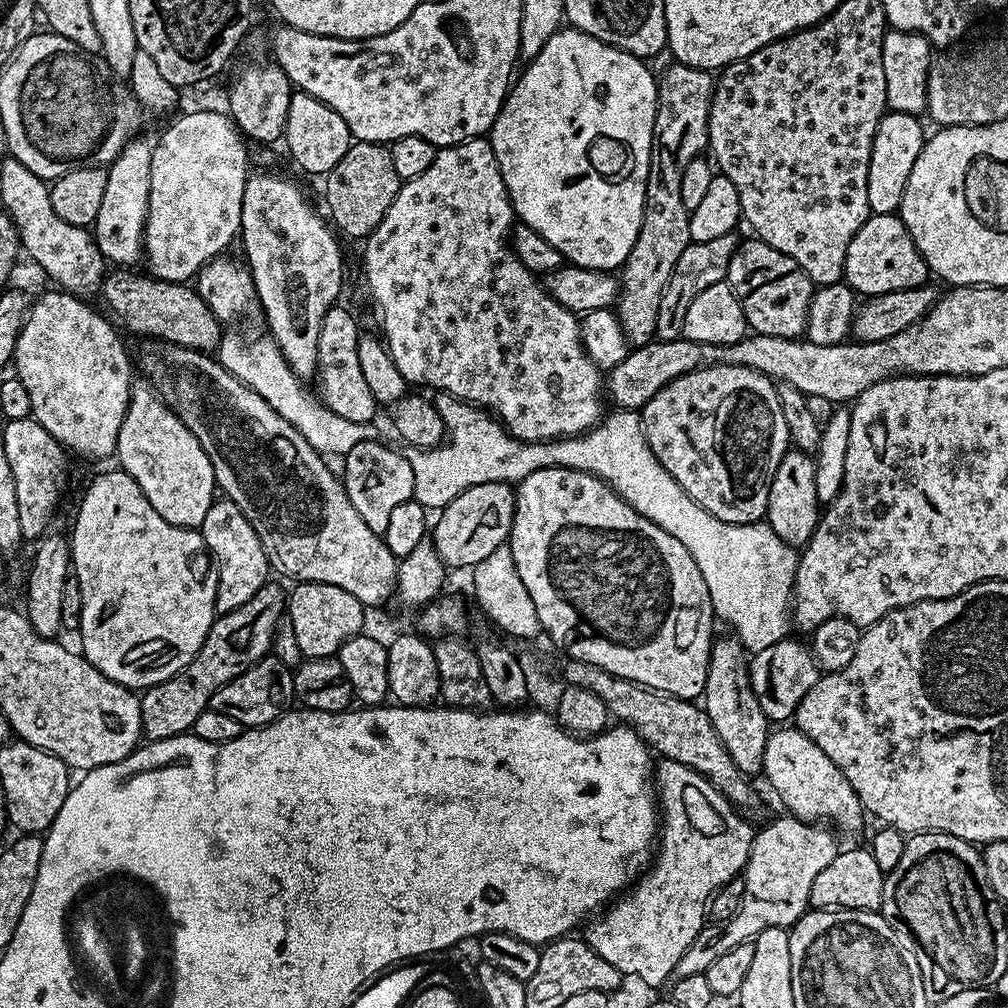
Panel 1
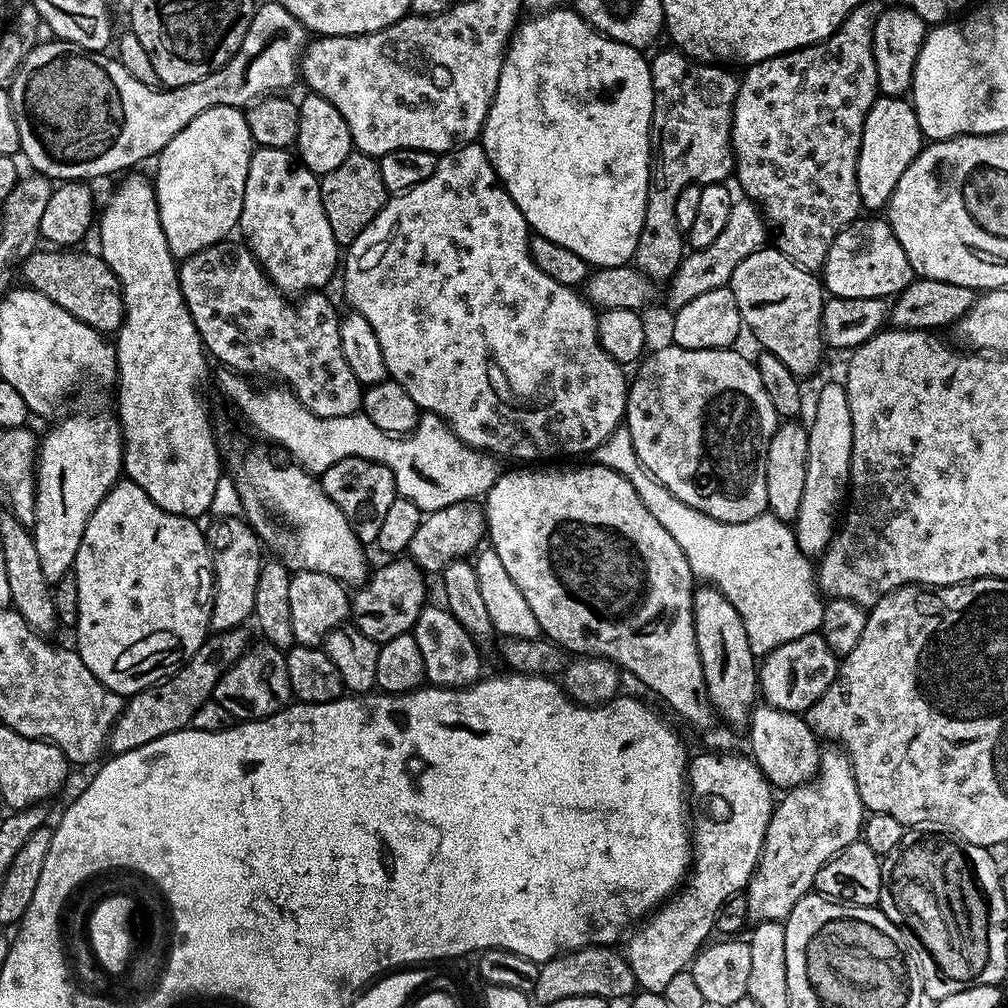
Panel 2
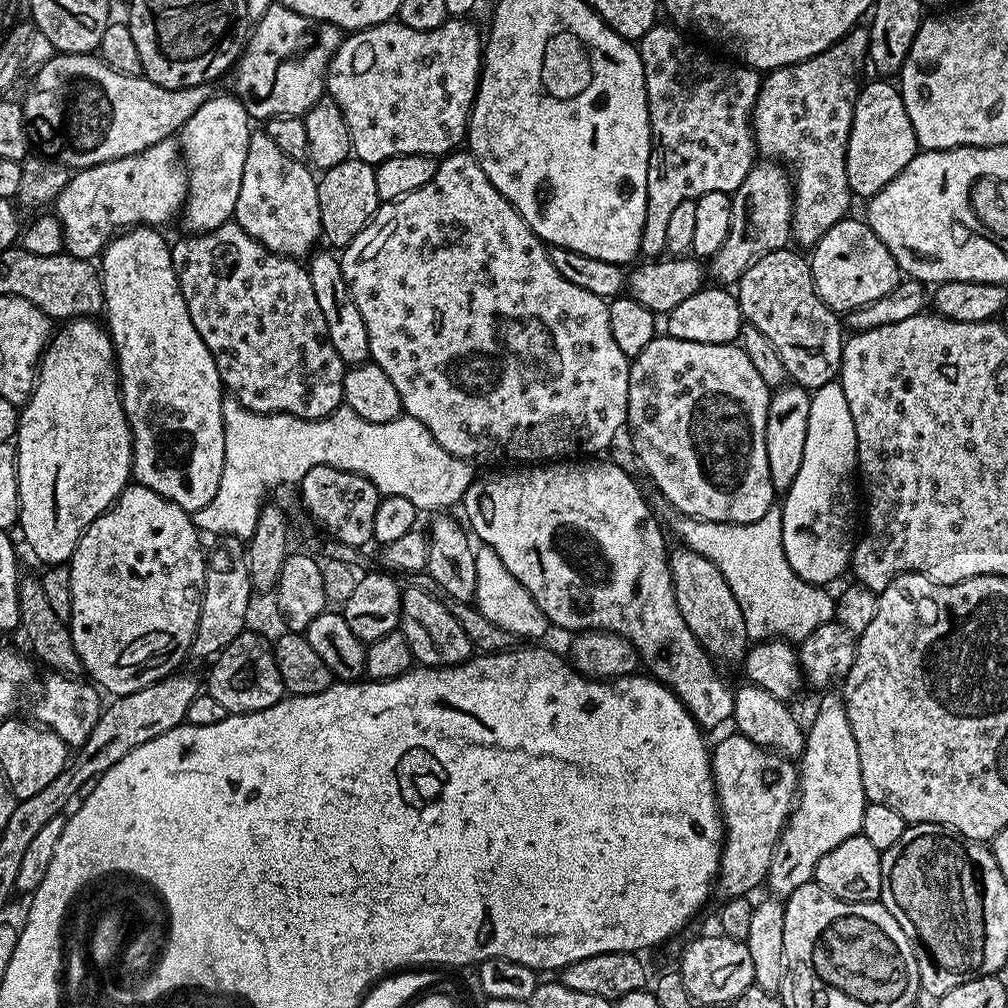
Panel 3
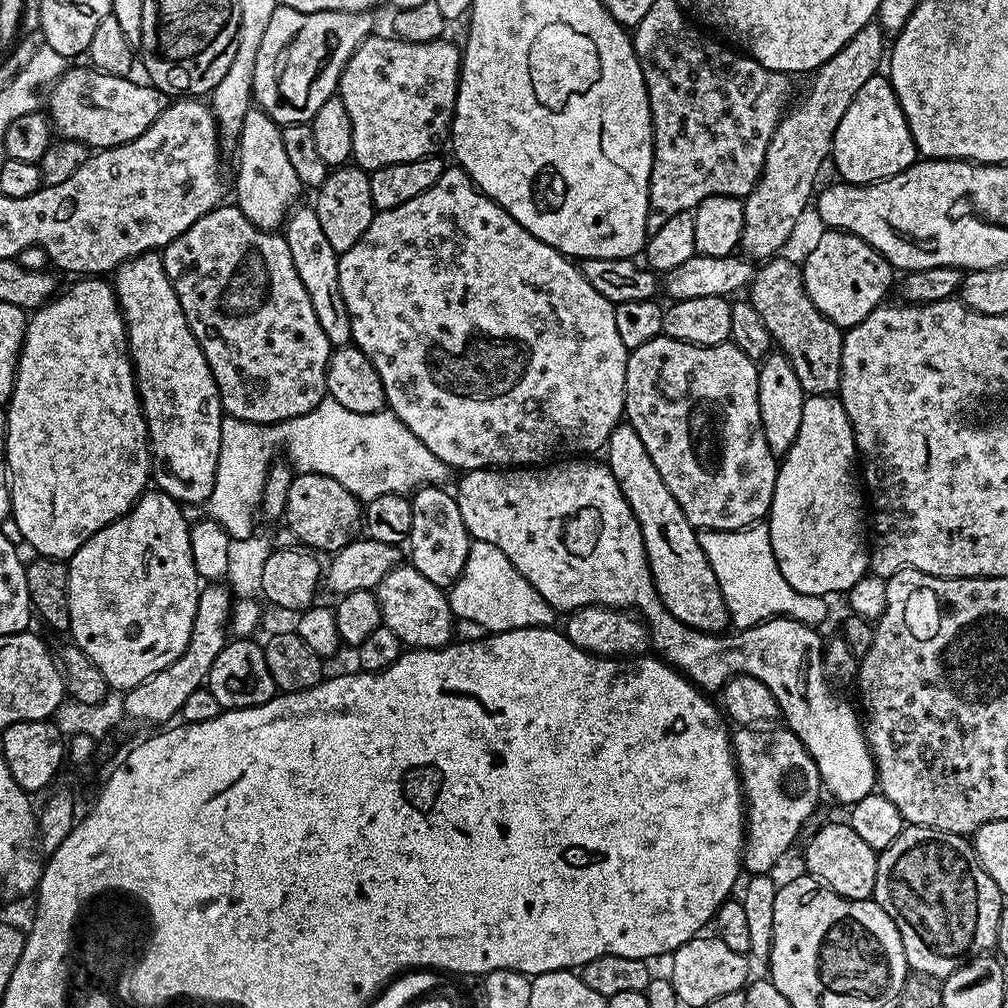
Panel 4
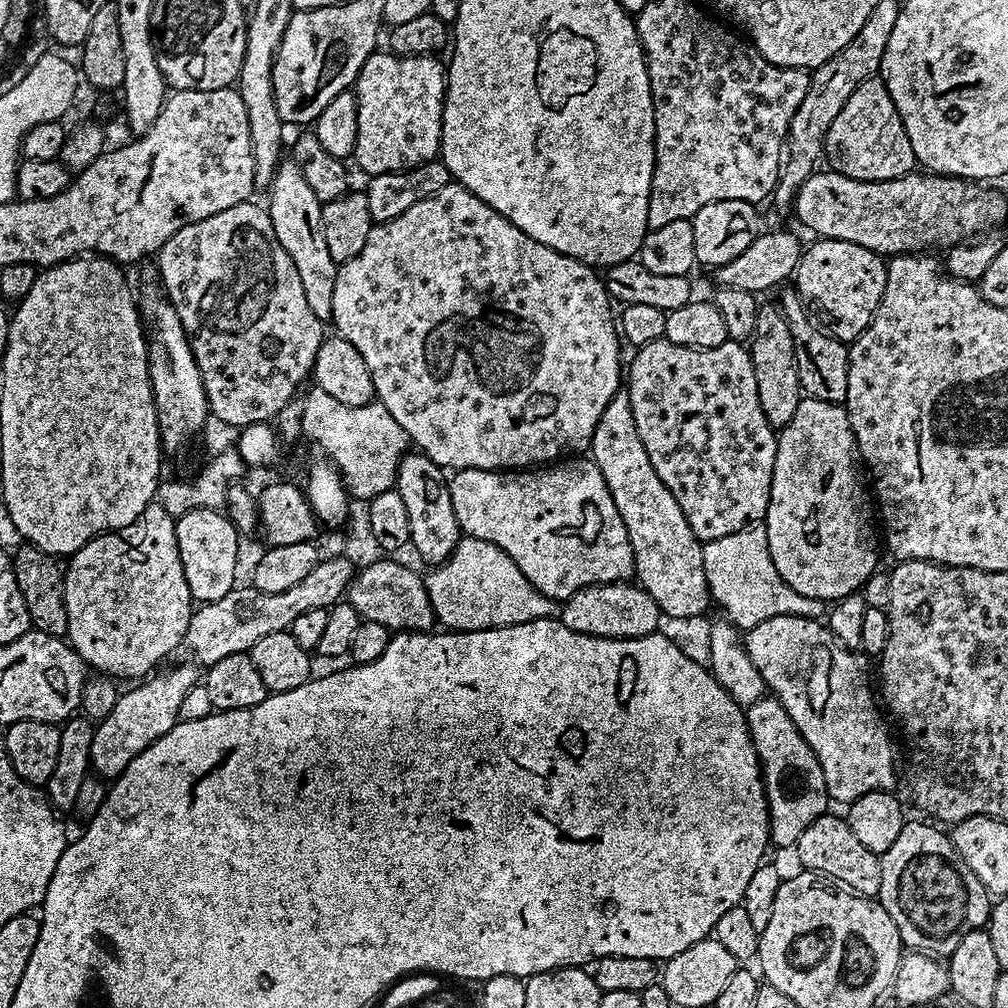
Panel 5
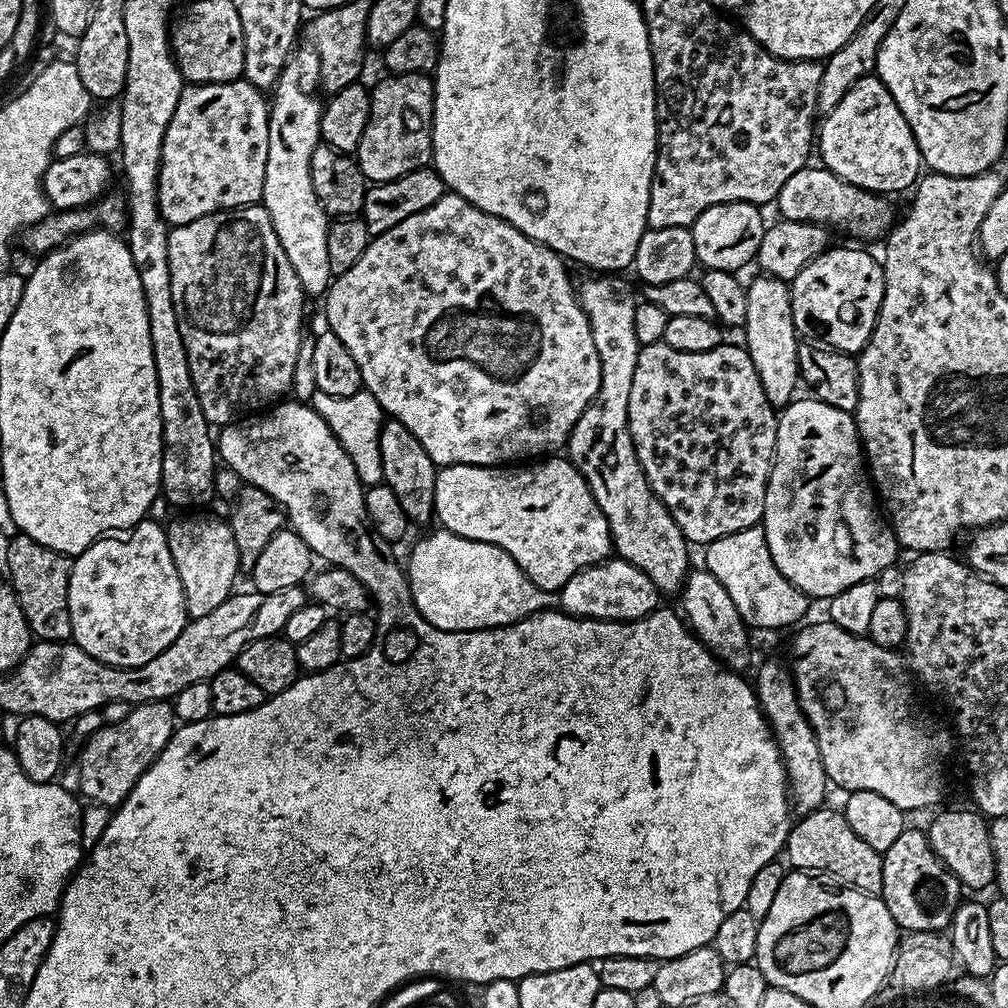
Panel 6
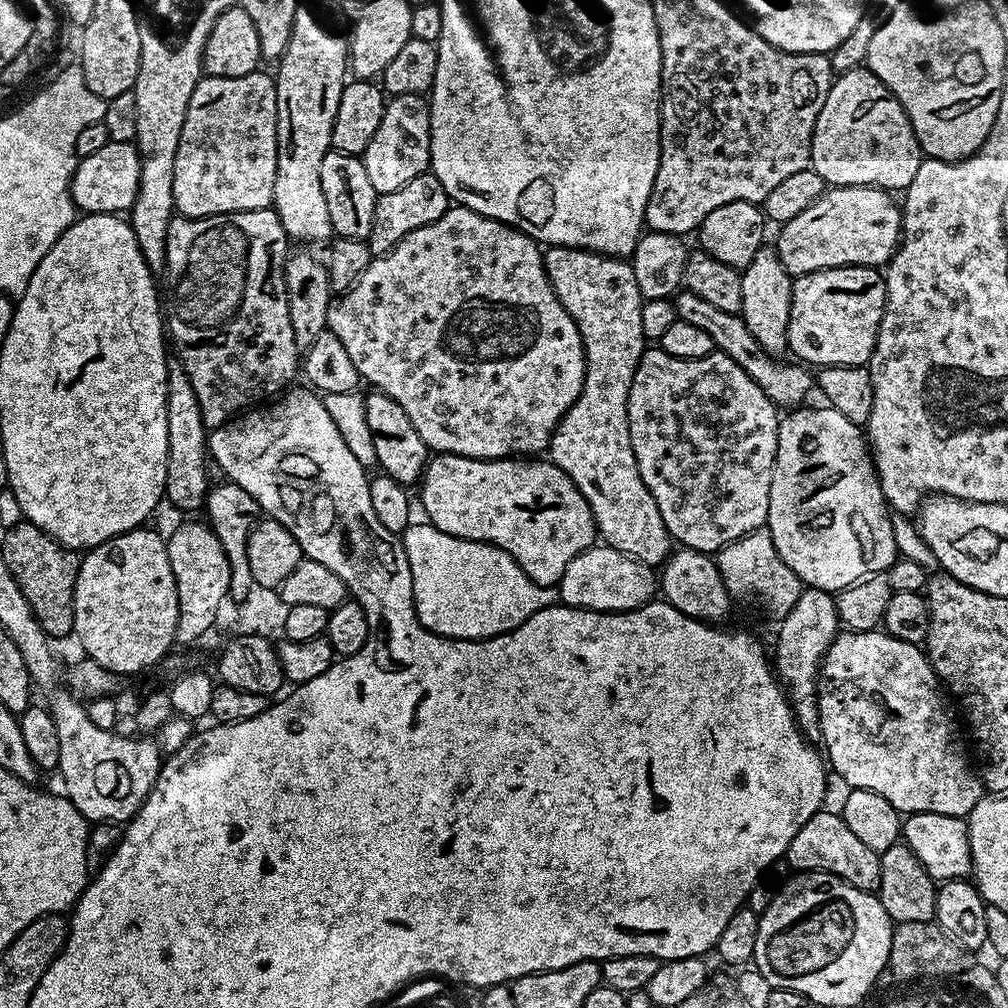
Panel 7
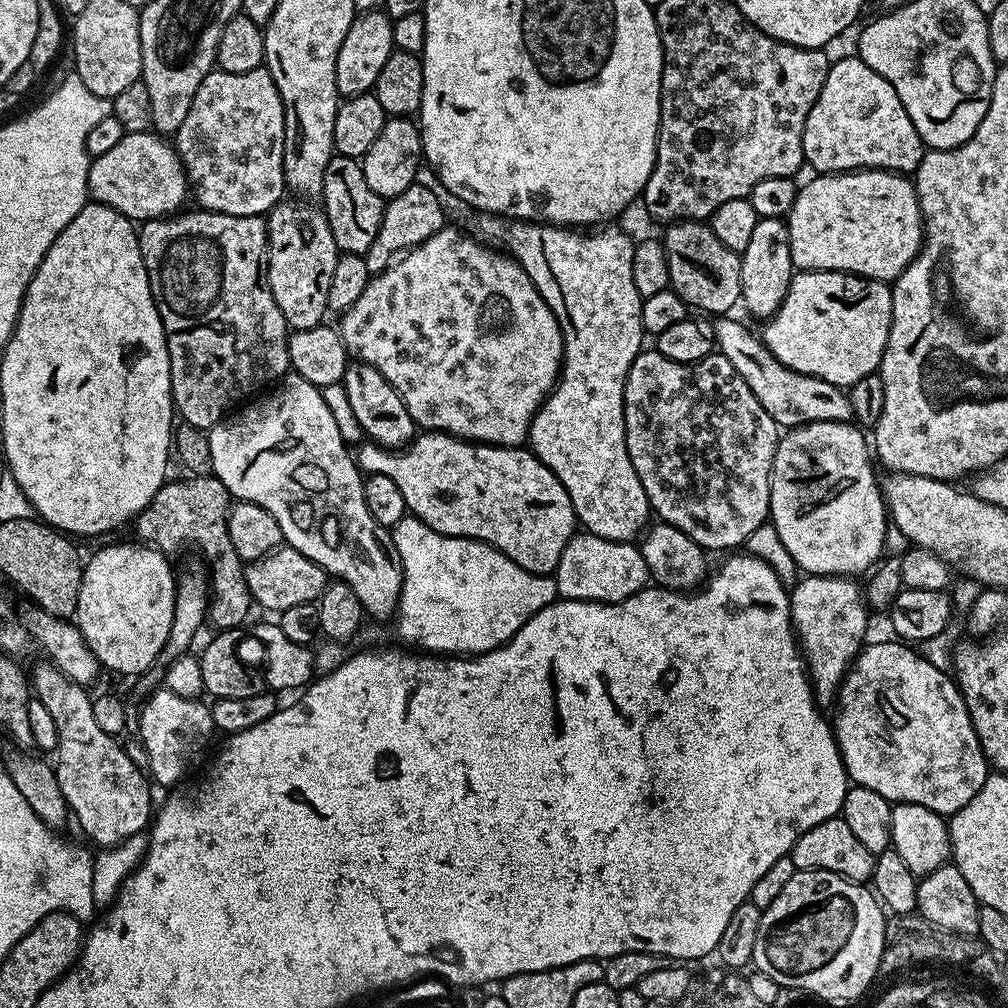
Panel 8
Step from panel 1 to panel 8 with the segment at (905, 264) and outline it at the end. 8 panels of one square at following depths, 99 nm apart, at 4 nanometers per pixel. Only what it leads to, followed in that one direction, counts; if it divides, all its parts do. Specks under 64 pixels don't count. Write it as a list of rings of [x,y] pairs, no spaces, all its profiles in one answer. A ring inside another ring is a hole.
[[[800,270],[788,287],[782,306],[767,321],[762,341],[778,362],[790,370],[849,389],[862,378],[873,375],[882,362],[892,321],[892,290],[885,281],[867,280],[851,272]]]

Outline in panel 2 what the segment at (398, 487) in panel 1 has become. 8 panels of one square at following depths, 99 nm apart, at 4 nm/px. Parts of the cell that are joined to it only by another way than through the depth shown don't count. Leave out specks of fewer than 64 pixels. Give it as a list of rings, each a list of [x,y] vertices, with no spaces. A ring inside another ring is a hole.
[[[342,458],[342,462],[334,462],[334,466],[319,473],[318,479],[325,494],[352,523],[361,544],[375,545],[378,530],[382,530],[382,521],[390,510],[390,502],[394,502],[398,495],[392,471],[366,458]]]

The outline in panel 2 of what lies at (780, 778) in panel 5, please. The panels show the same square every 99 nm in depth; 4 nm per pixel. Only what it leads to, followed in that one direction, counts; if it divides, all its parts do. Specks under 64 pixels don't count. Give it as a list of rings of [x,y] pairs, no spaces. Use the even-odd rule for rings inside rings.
[[[700,752],[696,756],[695,753],[686,769],[686,780],[690,785],[690,871],[679,891],[651,913],[627,937],[628,945],[622,948],[624,957],[630,962],[630,970],[634,970],[637,985],[645,992],[664,993],[674,974],[685,971],[700,949],[709,943],[711,936],[708,935],[713,935],[716,916],[722,906],[731,896],[741,895],[747,889],[762,854],[774,807],[773,785],[748,754],[735,756],[732,752],[724,752],[719,756],[716,752]]]

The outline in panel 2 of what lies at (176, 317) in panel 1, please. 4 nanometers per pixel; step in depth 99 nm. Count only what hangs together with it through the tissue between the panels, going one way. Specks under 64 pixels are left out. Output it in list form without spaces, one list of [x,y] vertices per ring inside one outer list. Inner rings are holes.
[[[43,250],[35,251],[22,264],[24,269],[23,283],[27,287],[38,290],[50,298],[62,310],[74,314],[86,326],[105,334],[115,334],[120,330],[124,320],[124,299],[120,293],[114,270],[106,266],[106,262],[99,254],[92,256],[80,250]]]

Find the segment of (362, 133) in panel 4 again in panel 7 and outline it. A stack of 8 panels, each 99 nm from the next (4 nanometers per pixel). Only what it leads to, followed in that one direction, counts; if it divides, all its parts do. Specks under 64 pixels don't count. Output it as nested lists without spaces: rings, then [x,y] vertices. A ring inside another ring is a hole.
[[[406,93],[393,96],[385,103],[378,130],[374,130],[374,138],[370,138],[362,159],[370,186],[374,186],[377,194],[398,190],[398,186],[410,182],[410,178],[418,178],[418,174],[429,171],[430,120],[423,95]]]

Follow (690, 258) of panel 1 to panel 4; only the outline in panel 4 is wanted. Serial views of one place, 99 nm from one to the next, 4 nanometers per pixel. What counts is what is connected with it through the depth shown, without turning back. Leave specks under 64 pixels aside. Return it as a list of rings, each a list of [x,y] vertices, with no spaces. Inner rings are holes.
[[[879,23],[862,26],[862,30],[858,30],[834,58],[816,69],[804,101],[776,125],[766,150],[764,172],[752,193],[743,197],[744,225],[740,248],[745,257],[756,262],[775,257],[779,253],[776,251],[791,238],[804,211],[807,208],[809,211],[810,201],[818,188],[816,179],[820,176],[820,167],[832,155],[832,139],[838,130],[838,122],[842,122],[842,114],[846,114],[850,102],[854,102],[854,94],[862,90],[863,84],[881,71],[886,56],[884,39],[886,33]]]

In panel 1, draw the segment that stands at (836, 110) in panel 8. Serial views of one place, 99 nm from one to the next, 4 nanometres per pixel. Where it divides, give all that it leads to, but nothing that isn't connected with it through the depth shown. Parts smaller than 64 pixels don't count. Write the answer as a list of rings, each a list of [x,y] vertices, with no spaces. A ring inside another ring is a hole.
[[[891,110],[885,111],[884,117],[878,122],[874,146],[870,150],[870,170],[866,178],[866,198],[870,198],[872,215],[899,213],[906,182],[910,182],[910,170],[914,170],[914,162],[918,162],[918,154],[924,148],[926,131],[920,122],[920,116]]]

